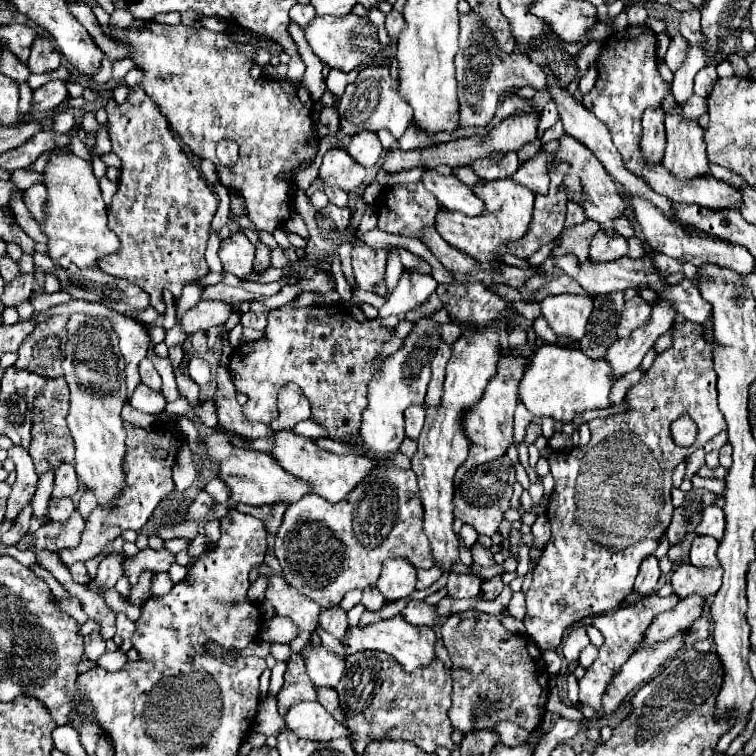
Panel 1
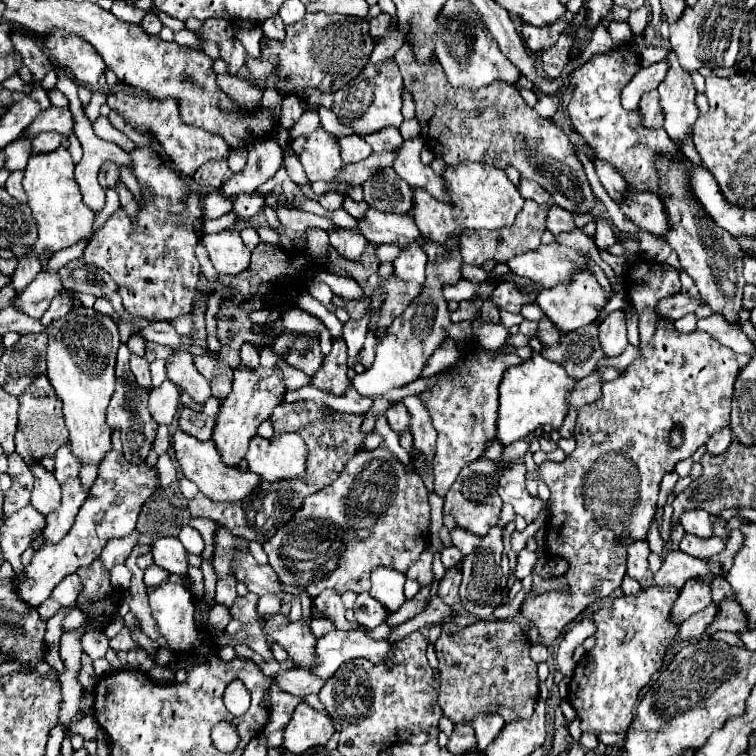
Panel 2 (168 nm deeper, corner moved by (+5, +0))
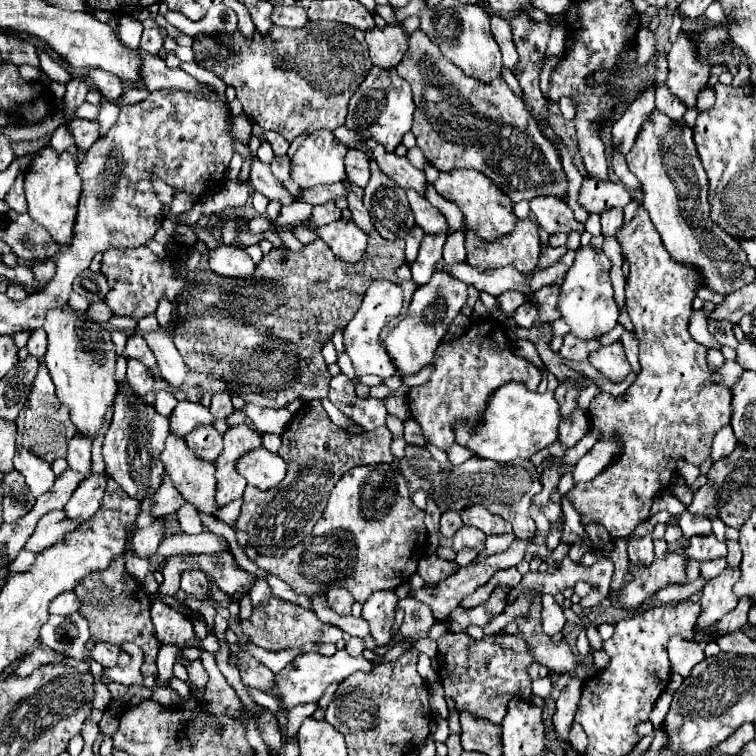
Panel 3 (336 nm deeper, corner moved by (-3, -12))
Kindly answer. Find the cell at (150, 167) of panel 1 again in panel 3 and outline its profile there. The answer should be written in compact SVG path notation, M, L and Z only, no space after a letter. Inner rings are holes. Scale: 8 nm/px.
M131 248L131 250L111 250L103 252L103 264L101 272L109 280L109 292L105 296L105 302L117 316L131 316L135 320L155 314L159 298L165 294L171 302L183 288L187 286L185 282L185 272L179 266L177 256L167 256L165 260L159 260L149 248Z

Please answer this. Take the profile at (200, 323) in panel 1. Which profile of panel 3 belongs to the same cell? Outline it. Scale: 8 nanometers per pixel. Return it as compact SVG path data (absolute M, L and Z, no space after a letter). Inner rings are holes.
M135 332L135 334L131 334L131 336L127 338L123 356L125 356L125 358L135 358L135 360L139 360L139 362L143 362L147 368L153 368L153 366L155 366L155 356L151 356L151 350L147 348L147 344L143 344L143 338L141 338L139 332Z

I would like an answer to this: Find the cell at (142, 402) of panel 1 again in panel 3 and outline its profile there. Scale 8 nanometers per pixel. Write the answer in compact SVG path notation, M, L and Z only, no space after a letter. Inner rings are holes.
M179 402L177 408L173 410L171 418L169 418L169 424L171 424L171 430L177 434L177 436L185 436L187 432L191 432L195 426L213 426L215 424L215 418L211 416L209 408L201 406L201 404L195 404L195 402Z

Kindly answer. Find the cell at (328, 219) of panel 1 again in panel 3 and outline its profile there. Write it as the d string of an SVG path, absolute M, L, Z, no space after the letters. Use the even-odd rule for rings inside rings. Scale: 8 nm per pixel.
M335 202L315 206L313 212L311 212L311 222L315 226L325 226L325 224L331 224L331 222L335 222L339 218L341 218L341 210L335 206Z

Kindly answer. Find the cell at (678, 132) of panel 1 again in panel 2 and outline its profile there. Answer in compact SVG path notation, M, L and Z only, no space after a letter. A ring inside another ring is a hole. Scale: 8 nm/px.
M669 52L669 72L659 84L659 104L665 116L665 130L669 138L677 144L683 144L685 136L691 132L699 110L695 106L695 86L691 76L679 68L675 54Z

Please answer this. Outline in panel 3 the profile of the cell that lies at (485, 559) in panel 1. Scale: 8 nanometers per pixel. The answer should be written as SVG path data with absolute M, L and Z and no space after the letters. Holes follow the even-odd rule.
M461 526L453 536L453 548L455 550L473 548L473 550L481 552L485 548L485 534L473 526Z

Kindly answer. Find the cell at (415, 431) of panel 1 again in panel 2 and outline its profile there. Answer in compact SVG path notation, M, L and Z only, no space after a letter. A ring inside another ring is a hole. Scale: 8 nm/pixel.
M399 402L399 404L395 404L395 408L389 408L389 410L385 412L385 416L387 416L389 426L391 426L397 434L403 434L403 432L407 432L407 430L409 430L411 414L407 412L407 408L405 408L401 402Z

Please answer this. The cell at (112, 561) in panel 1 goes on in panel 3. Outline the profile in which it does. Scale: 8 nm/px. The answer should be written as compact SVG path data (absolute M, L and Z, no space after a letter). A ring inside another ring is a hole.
M157 520L151 526L147 526L143 530L137 530L135 536L133 536L135 556L141 556L141 558L151 556L151 552L155 552L155 548L163 540L163 534L165 534L165 526Z

